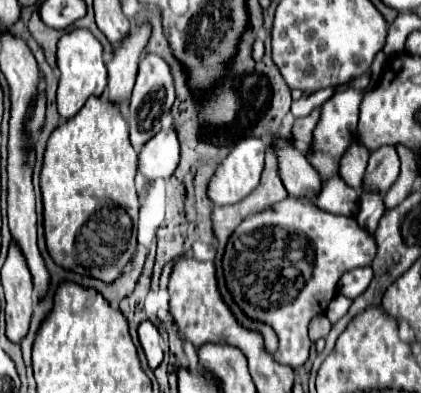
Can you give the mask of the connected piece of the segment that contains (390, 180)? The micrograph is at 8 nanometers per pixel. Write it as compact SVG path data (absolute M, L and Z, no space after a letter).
M380 147L370 153L368 169L364 175L364 189L374 187L374 191L382 191L382 195L394 185L400 173L400 159L394 147Z

